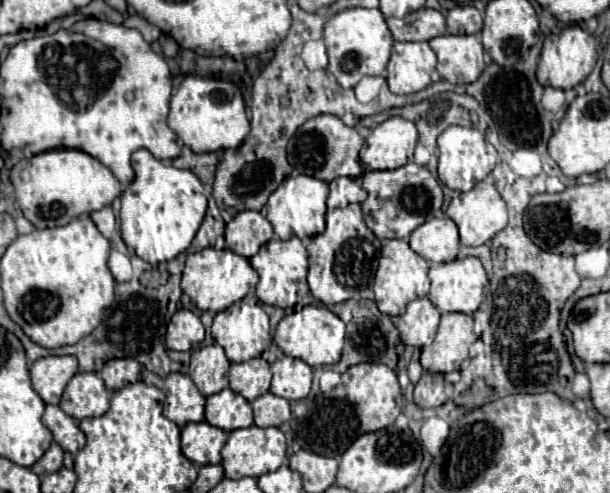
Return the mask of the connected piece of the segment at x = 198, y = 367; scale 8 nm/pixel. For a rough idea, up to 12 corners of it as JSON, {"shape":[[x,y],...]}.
{"shape":[[220,345],[190,357],[190,379],[202,395],[228,387],[230,361]]}

